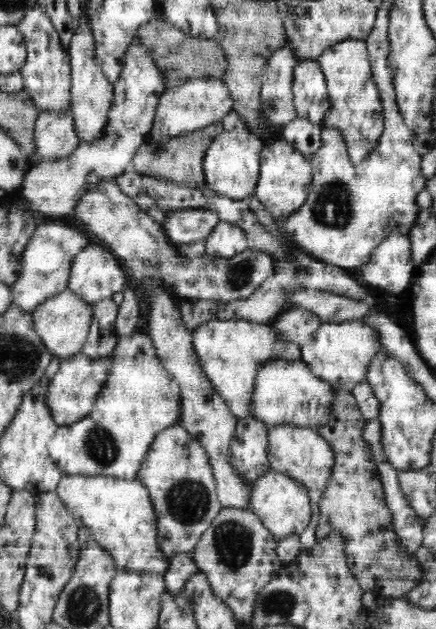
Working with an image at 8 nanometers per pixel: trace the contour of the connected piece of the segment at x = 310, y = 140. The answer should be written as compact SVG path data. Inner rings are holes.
M295 118L281 131L281 138L287 140L297 151L310 155L315 153L321 145L321 131L319 125L310 123L303 118Z

